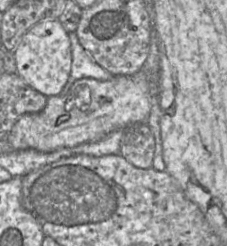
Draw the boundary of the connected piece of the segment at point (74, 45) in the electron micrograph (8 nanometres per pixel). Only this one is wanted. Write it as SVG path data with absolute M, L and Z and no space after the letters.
M70 32L69 41L71 45L72 64L69 78L59 95L65 95L72 84L81 78L93 78L106 81L113 75L97 64L80 44L75 32Z

